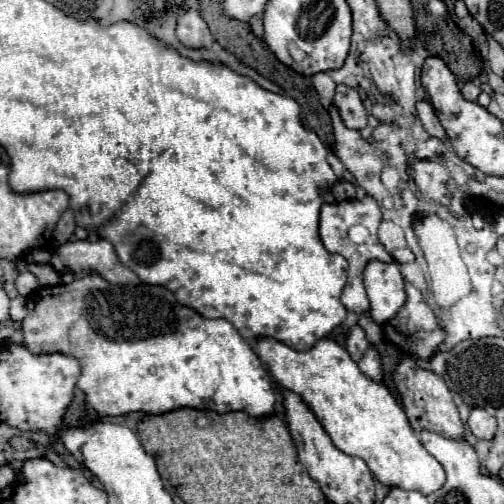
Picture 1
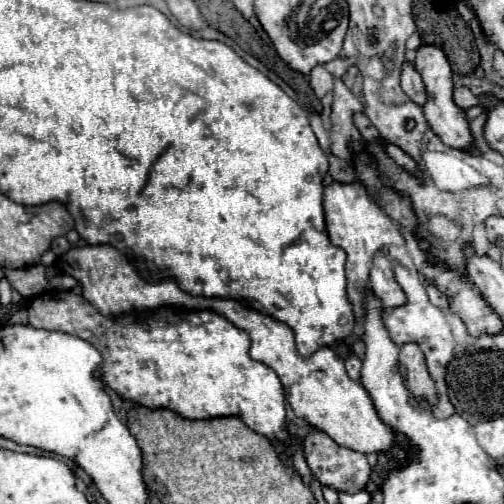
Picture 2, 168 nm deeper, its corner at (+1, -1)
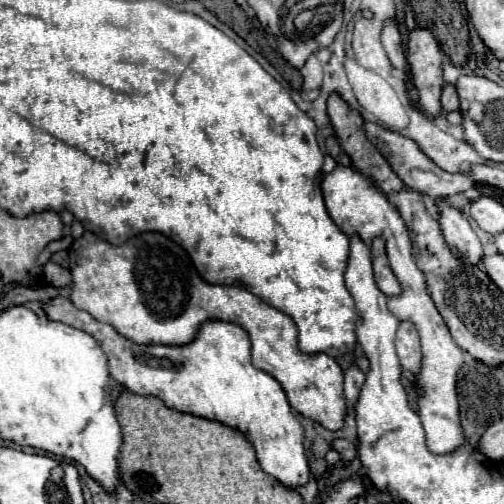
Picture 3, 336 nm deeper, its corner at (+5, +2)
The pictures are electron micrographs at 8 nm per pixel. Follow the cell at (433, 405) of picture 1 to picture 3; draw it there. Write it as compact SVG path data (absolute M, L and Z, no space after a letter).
M401 321L397 329L397 357L403 367L407 367L411 373L419 371L421 365L421 347L419 347L419 335L411 321Z

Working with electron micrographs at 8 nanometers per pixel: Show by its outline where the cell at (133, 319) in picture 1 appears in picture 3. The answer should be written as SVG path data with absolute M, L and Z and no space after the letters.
M55 297L45 305L45 311L53 321L63 321L65 325L93 335L109 357L111 375L125 389L137 395L159 397L175 411L219 421L241 431L255 447L261 469L283 487L297 489L309 481L311 471L307 471L309 463L303 447L303 425L293 415L279 381L251 365L251 343L243 327L225 321L207 321L189 345L137 345L131 339L121 337L111 325L77 309L65 297Z

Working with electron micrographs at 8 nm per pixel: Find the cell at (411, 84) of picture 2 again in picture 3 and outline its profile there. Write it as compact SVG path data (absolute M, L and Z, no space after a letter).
M387 19L383 23L381 41L383 41L383 47L389 55L389 59L391 59L391 65L405 71L405 53L403 53L403 45L401 45L401 35L399 35L397 23L393 19Z

